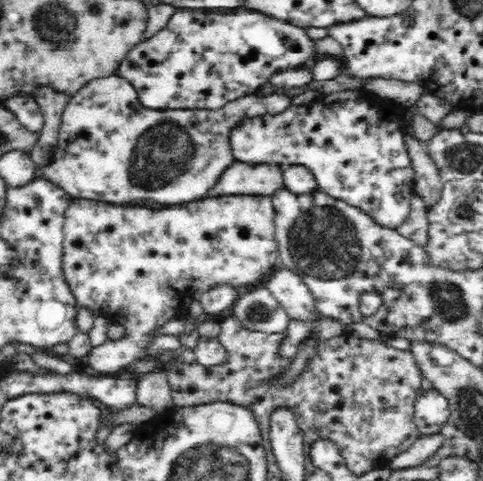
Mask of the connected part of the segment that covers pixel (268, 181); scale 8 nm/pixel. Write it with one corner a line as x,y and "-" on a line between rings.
234,161
226,168
222,178
210,194
210,197
222,195
246,195
248,197
272,197
276,192
284,189
281,166
276,164
257,164
250,166
250,163

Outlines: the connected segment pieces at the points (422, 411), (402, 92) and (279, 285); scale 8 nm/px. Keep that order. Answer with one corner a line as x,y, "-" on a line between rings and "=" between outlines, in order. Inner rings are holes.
430,386
426,390
420,391
416,397
413,418
416,426
420,428
421,436
424,434
438,434
440,428
450,422
449,400
444,396
440,389
-
434,428
438,428
438,432
434,432
-
430,430
432,432
430,432
=
372,77
362,80
362,88
382,97
394,99
407,106
416,103
423,89
417,83
405,82
398,78
=
276,270
272,278
268,278
266,287
282,303
291,320
308,325
320,315
312,289
291,270

